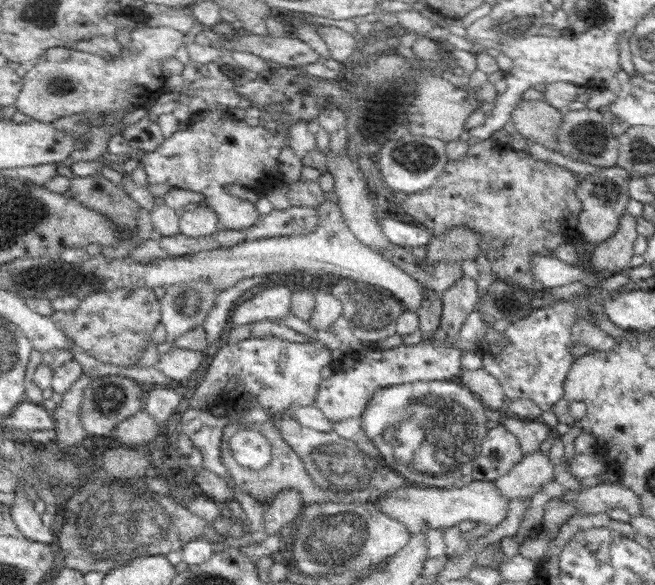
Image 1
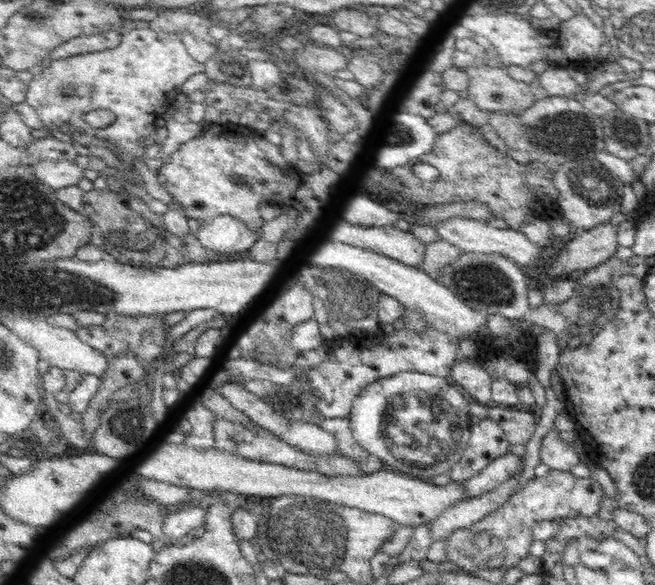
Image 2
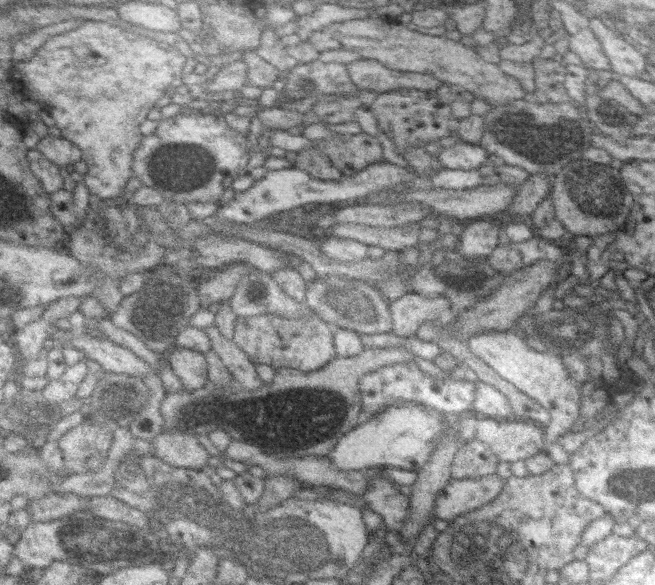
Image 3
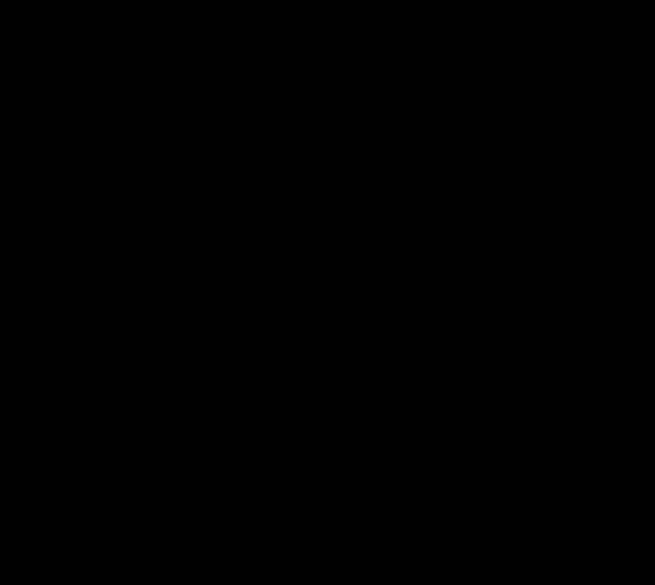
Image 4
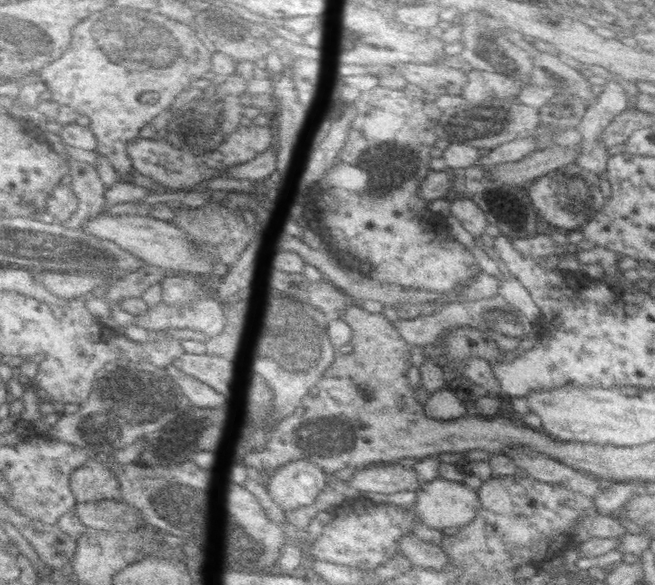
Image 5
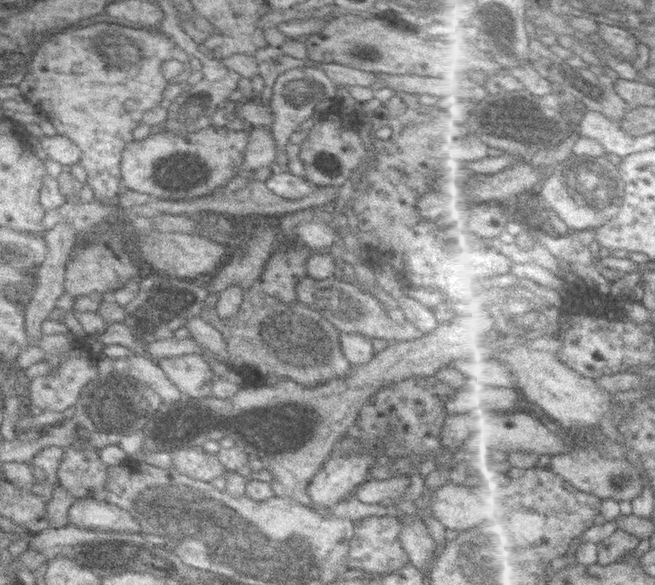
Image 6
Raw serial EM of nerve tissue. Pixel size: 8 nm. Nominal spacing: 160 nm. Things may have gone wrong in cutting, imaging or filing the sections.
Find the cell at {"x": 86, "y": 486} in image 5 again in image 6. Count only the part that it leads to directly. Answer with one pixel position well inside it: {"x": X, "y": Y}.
{"x": 83, "y": 474}

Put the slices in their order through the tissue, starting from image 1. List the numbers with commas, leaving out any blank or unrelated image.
1, 2, 3, 6, 5

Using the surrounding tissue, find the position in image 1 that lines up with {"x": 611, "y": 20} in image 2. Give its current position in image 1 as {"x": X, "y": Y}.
{"x": 624, "y": 30}

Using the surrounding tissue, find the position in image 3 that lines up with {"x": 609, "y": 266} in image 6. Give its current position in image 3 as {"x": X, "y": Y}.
{"x": 609, "y": 273}

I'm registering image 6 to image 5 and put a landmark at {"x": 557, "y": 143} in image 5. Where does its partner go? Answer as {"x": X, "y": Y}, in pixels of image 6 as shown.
{"x": 569, "y": 138}

